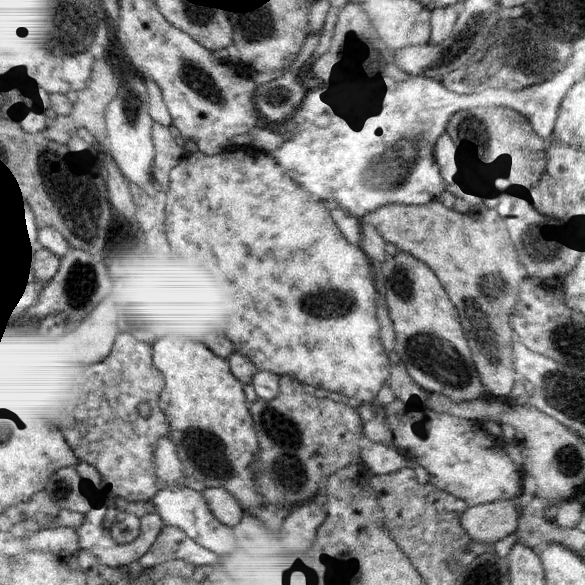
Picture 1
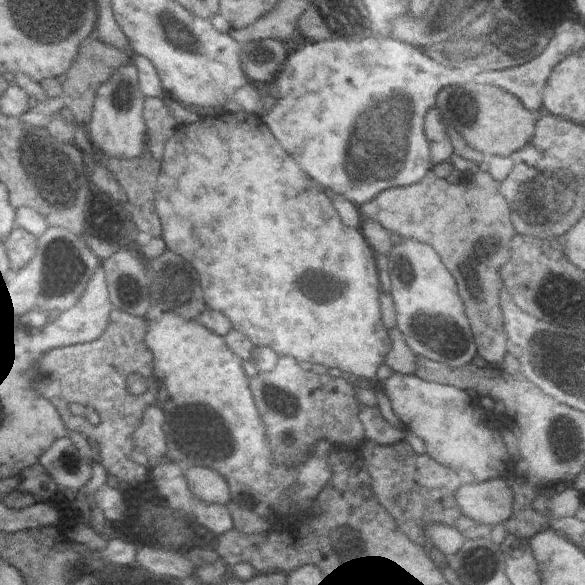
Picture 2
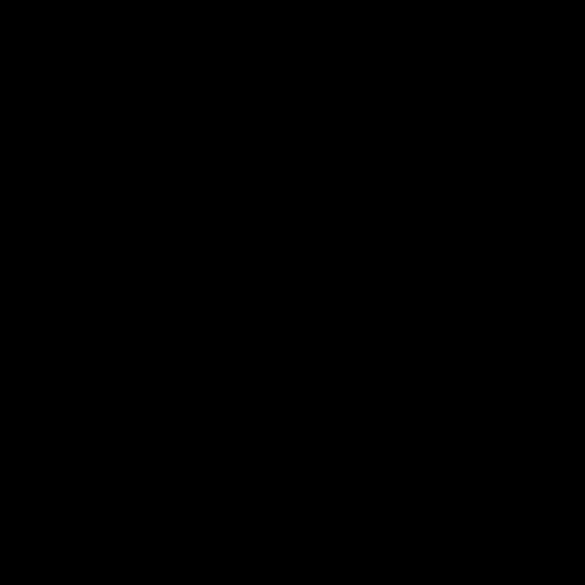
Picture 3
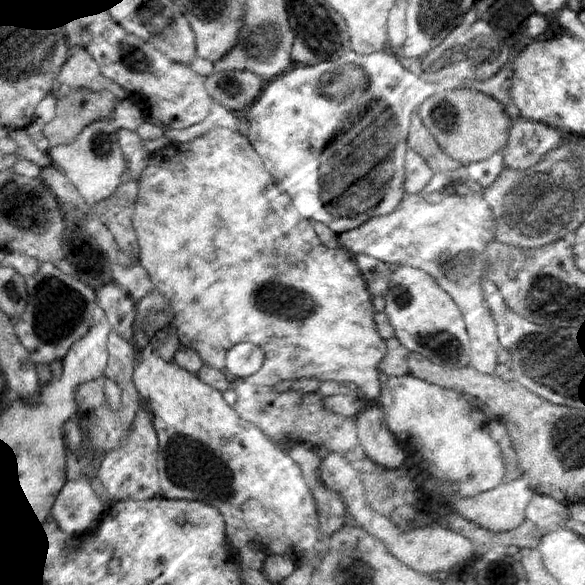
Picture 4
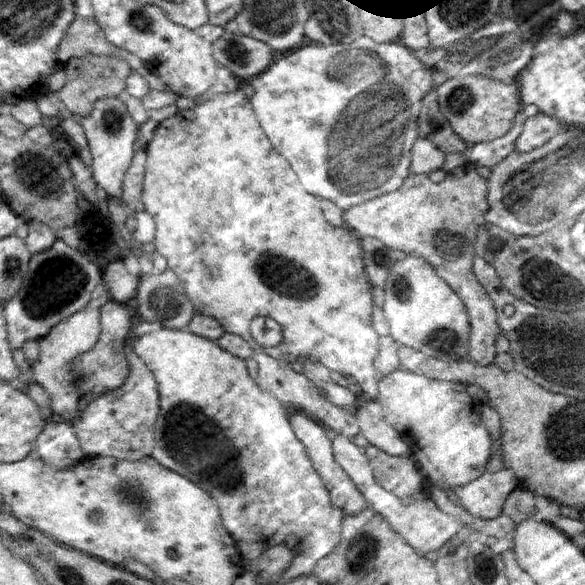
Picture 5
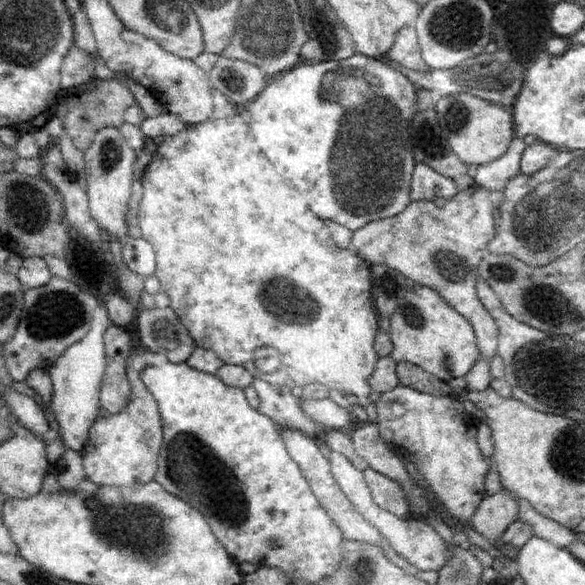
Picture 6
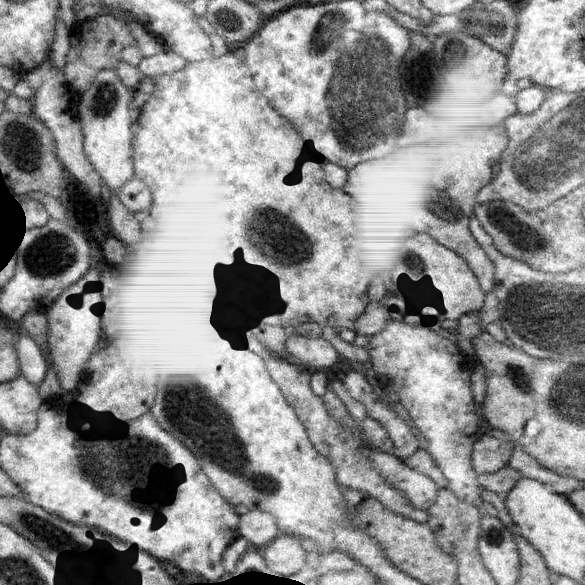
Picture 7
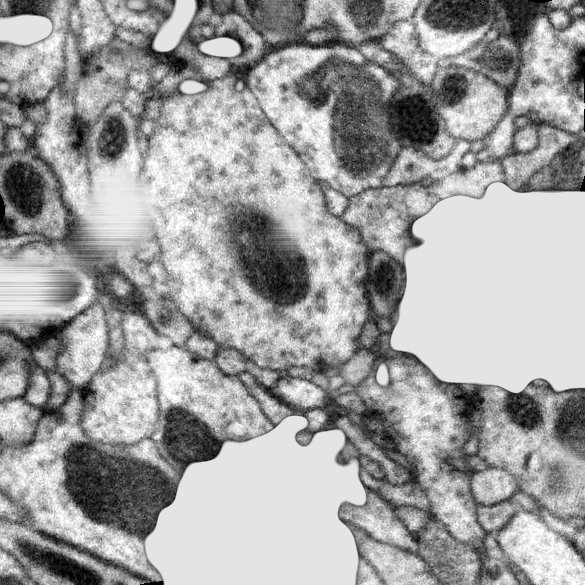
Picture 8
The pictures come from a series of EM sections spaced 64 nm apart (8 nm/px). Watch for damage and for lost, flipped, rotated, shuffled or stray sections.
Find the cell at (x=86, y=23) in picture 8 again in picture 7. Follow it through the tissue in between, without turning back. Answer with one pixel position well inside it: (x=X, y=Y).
(x=90, y=5)

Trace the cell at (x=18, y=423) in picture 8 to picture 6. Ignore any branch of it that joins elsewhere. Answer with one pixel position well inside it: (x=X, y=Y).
(x=20, y=467)

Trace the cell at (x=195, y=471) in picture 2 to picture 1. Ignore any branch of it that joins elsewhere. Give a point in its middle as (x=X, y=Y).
(x=229, y=510)

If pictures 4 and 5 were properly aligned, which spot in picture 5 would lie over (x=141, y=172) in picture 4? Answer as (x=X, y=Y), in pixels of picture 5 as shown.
(x=152, y=144)

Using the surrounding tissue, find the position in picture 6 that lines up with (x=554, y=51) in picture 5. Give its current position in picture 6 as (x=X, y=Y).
(x=549, y=77)

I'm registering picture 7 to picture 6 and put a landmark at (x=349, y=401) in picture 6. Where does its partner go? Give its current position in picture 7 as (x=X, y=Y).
(x=346, y=342)

